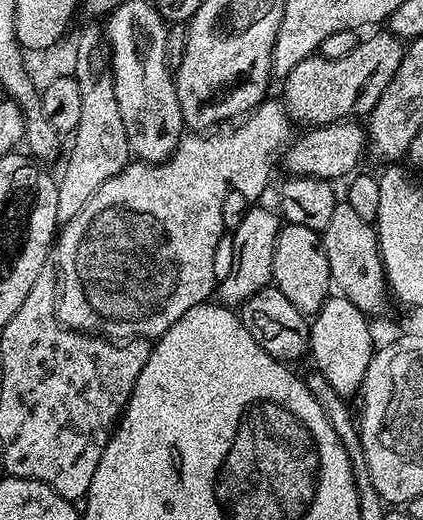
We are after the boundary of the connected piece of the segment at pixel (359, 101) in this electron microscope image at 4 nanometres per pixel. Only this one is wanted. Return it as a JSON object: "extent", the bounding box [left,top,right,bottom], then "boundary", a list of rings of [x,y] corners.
{"extent":[283,30,406,126],"boundary":[[[377,30],[370,40],[362,39],[347,58],[327,58],[314,54],[303,58],[291,74],[283,77],[283,103],[290,120],[298,125],[320,126],[353,118],[365,118],[379,102],[383,90],[395,78],[405,57],[406,45],[401,37],[388,30]]]}

